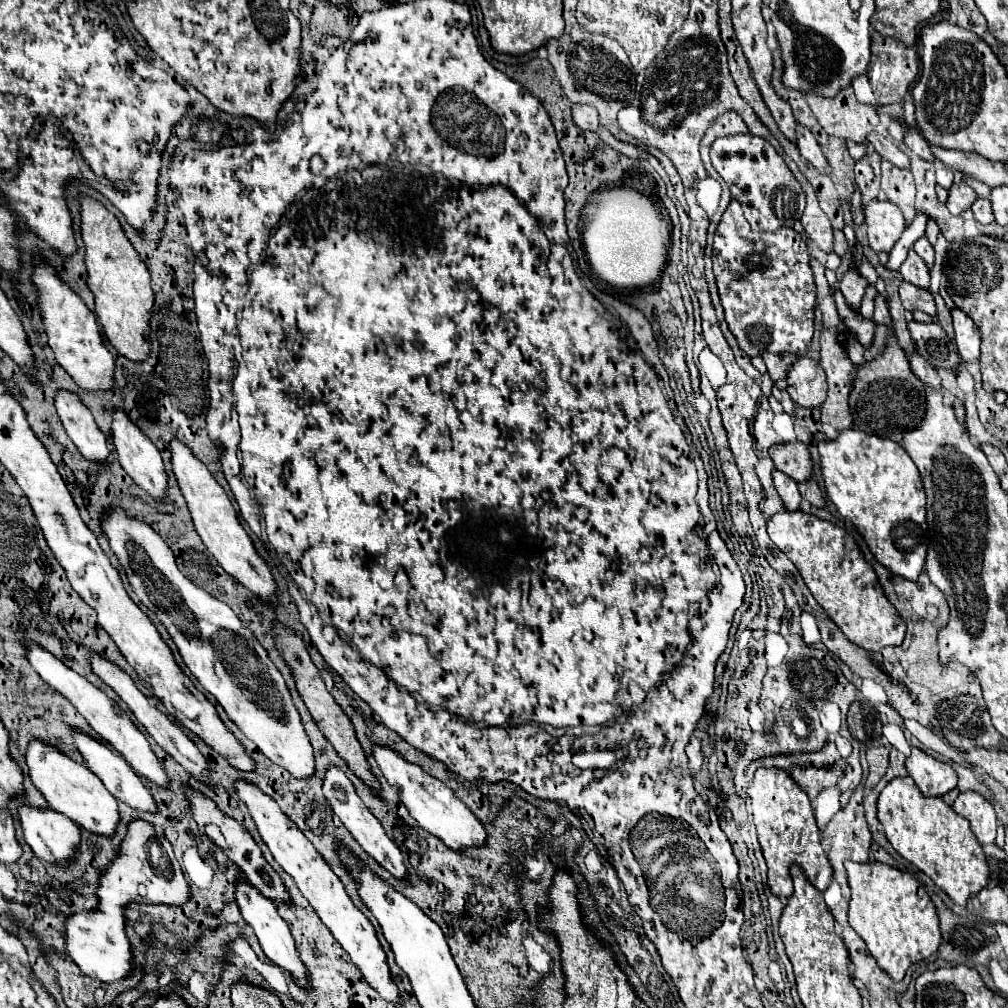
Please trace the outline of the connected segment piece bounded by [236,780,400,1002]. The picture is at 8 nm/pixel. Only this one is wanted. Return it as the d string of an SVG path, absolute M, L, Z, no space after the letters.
M244 780L236 782L236 792L240 796L240 800L248 806L252 820L256 822L256 828L262 836L262 840L266 842L266 846L270 848L274 860L294 878L294 882L298 884L300 892L304 894L304 898L310 902L310 906L314 908L314 912L318 914L318 918L326 924L326 928L332 932L332 936L338 940L338 944L346 950L346 954L350 956L350 960L358 966L358 970L362 972L364 980L388 1002L400 1002L400 994L398 994L398 986L392 980L390 968L386 964L386 954L376 938L374 926L370 924L370 920L354 906L354 902L350 900L350 896L344 890L344 884L338 880L338 876L330 870L330 866L326 864L326 860L318 854L318 850L312 846L312 842L300 832L300 828L278 808L278 804L266 796L260 788L256 788L254 784L248 784Z

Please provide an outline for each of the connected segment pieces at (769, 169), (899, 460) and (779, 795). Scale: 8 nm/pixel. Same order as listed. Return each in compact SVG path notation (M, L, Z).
M738 134L720 136L710 146L710 160L714 170L728 184L734 200L744 208L744 216L750 226L760 232L774 232L782 226L794 226L804 212L804 192L780 154L760 136Z
M842 430L836 440L818 442L820 468L830 502L864 536L870 552L890 572L916 580L926 562L926 494L908 452L886 438Z
M758 768L754 772L754 778L748 786L748 798L752 800L752 814L754 814L754 824L758 832L758 842L762 846L762 854L768 866L768 886L778 898L788 898L790 896L790 866L798 864L806 872L808 880L824 892L830 884L832 878L832 866L820 846L820 830L816 826L814 818L814 808L790 780L790 774L782 768Z

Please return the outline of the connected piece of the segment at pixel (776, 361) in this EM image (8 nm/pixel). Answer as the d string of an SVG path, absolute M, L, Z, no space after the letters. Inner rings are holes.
M764 352L762 358L764 358L764 362L766 362L766 366L768 366L768 374L770 374L770 378L772 378L774 382L786 378L788 368L790 368L790 366L794 364L794 360L796 360L796 356L794 356L794 354L788 354L788 352L786 352L786 354L770 354L770 352Z

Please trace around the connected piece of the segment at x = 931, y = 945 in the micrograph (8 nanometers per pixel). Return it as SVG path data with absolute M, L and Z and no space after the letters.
M846 862L846 874L852 890L848 910L850 926L866 942L878 966L890 974L894 982L900 982L910 964L930 958L942 944L936 906L916 878L888 864Z

